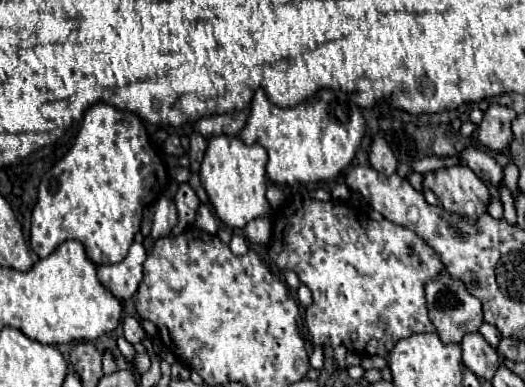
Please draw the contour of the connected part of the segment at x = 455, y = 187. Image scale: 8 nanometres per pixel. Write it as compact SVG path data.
M467 166L441 168L439 174L431 172L431 176L431 190L439 196L441 206L445 210L465 216L465 208L469 210L469 206L473 206L475 212L467 212L473 218L487 210L491 194L487 186L481 182L481 178L477 178L477 174L473 174L473 170L469 170Z

